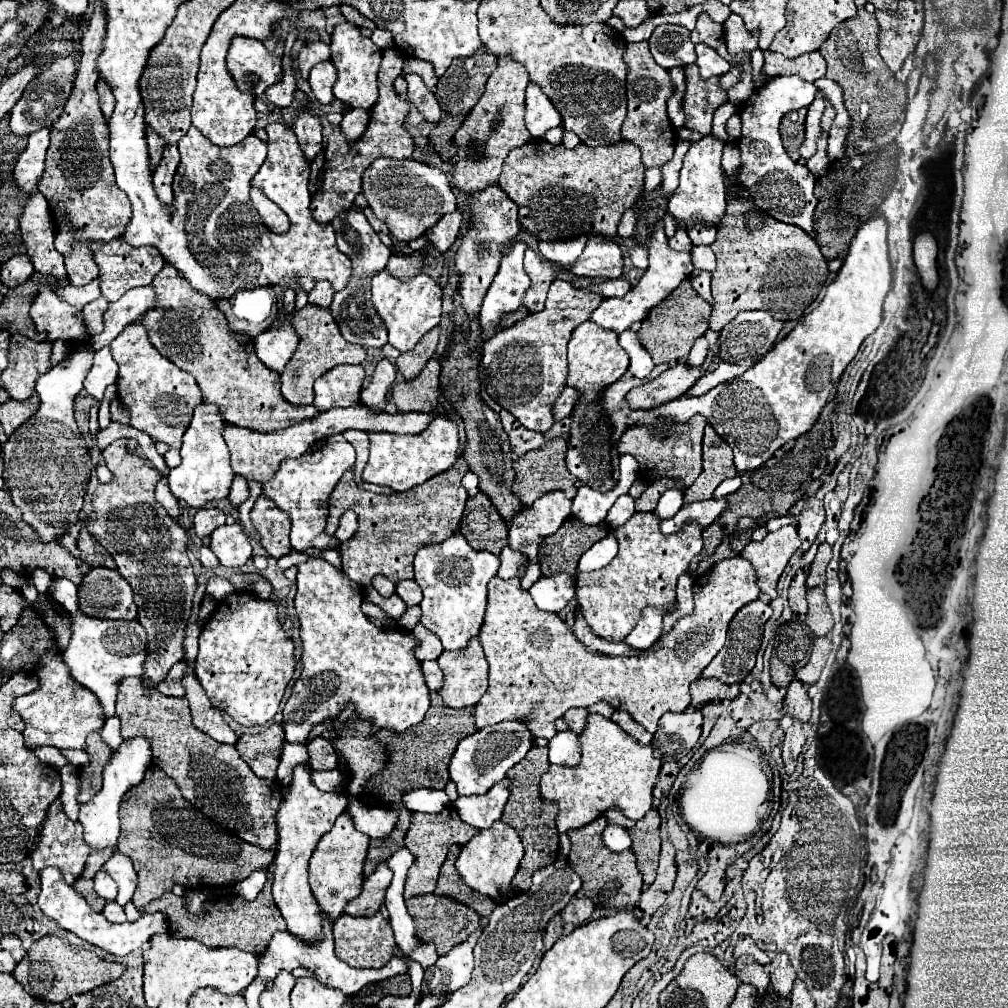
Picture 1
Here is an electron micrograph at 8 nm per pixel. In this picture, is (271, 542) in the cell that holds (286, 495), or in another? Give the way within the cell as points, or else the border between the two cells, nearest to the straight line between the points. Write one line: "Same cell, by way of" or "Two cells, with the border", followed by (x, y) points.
Two cells, with the border (263, 493), (267, 494), (278, 505), (278, 508), (280, 508), (280, 510), (287, 512), (290, 516), (291, 530), (289, 538), (291, 540), (293, 551)

